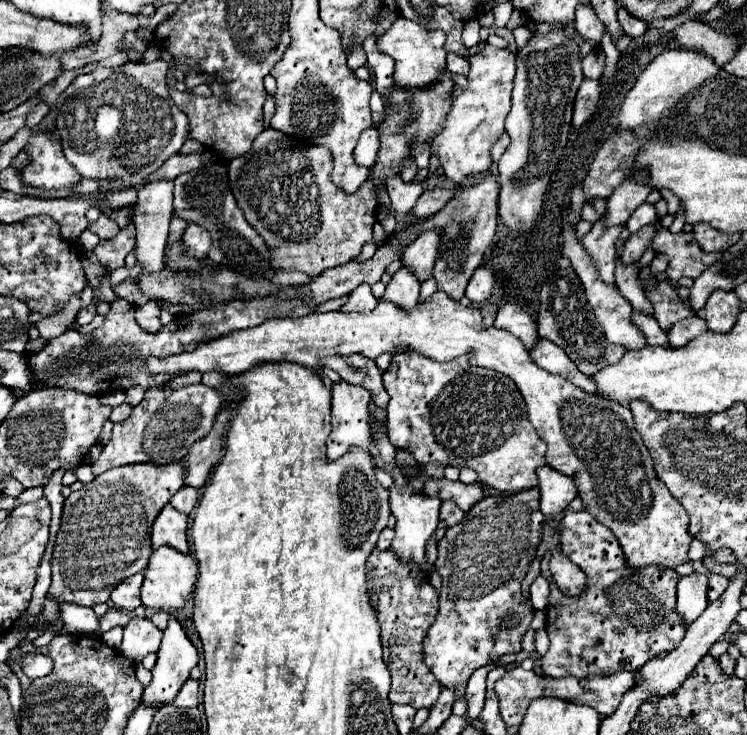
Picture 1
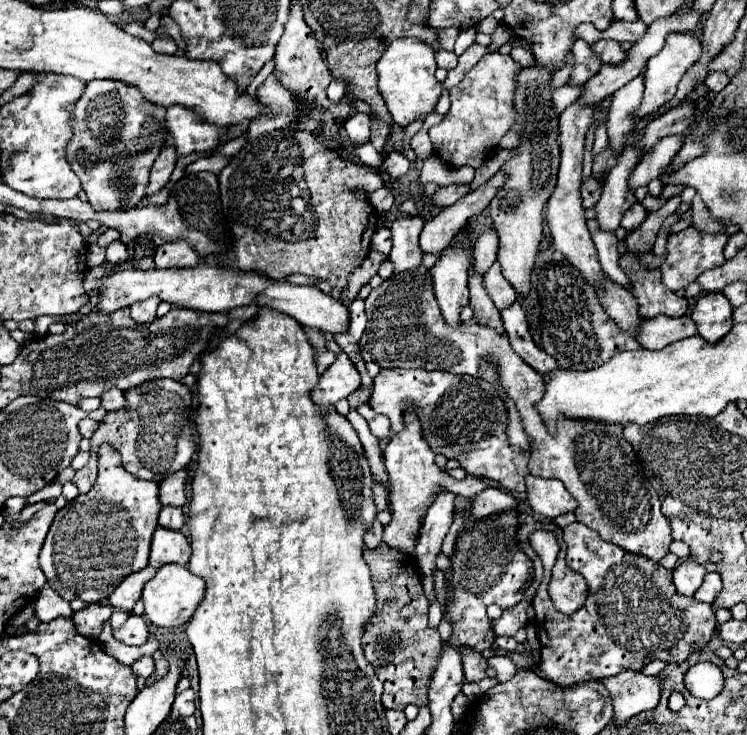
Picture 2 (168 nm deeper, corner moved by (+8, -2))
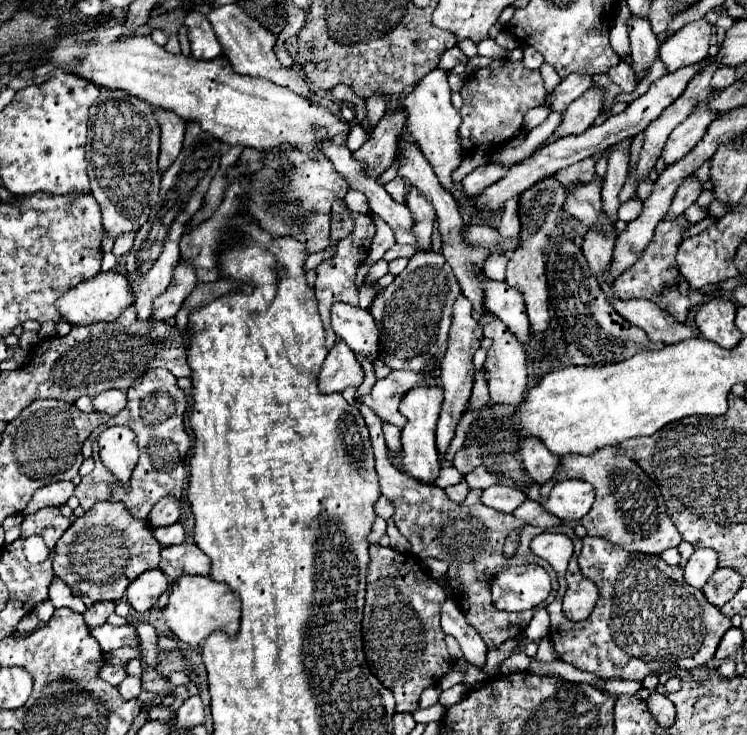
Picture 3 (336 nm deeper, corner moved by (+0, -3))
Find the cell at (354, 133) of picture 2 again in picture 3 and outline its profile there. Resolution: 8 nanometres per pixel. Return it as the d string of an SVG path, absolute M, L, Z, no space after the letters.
M380 94L370 96L370 98L366 100L366 110L368 110L368 120L370 120L370 124L378 122L378 120L384 116L386 106L388 106L388 104L386 104L386 98L380 96Z

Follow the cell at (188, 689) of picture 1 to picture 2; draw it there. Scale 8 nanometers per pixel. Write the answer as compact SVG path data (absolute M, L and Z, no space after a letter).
M186 689L176 695L176 701L172 705L172 715L176 717L188 717L194 713L194 691Z

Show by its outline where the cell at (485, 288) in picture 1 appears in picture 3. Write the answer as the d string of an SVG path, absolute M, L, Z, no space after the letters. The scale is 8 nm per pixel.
M514 196L514 198L510 198L510 200L504 204L502 222L500 222L500 228L498 228L504 238L512 238L512 236L518 236L518 234L520 234L518 204L520 204L520 196Z

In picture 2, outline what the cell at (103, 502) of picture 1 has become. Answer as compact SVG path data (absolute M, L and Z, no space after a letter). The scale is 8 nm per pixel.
M108 445L100 447L96 483L86 495L78 495L56 513L46 535L40 551L40 567L48 583L54 581L52 585L66 601L104 601L124 577L148 565L150 539L158 525L160 507L158 483L134 477L122 467L116 451Z

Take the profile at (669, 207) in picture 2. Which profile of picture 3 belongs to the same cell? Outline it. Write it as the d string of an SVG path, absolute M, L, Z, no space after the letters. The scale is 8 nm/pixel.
M694 174L688 176L688 178L680 184L680 188L676 190L676 194L674 194L672 206L670 206L670 210L668 210L668 220L674 220L674 218L682 216L684 210L686 210L688 206L692 206L692 204L698 200L700 194L702 194L702 182L698 182Z

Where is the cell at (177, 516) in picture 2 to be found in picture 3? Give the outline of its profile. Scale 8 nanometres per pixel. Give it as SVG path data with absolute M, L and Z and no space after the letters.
M178 522L178 524L172 524L172 526L168 526L168 528L156 528L156 530L154 530L154 538L158 540L158 544L160 544L162 548L174 546L174 544L184 542L184 528L182 528L180 522Z

